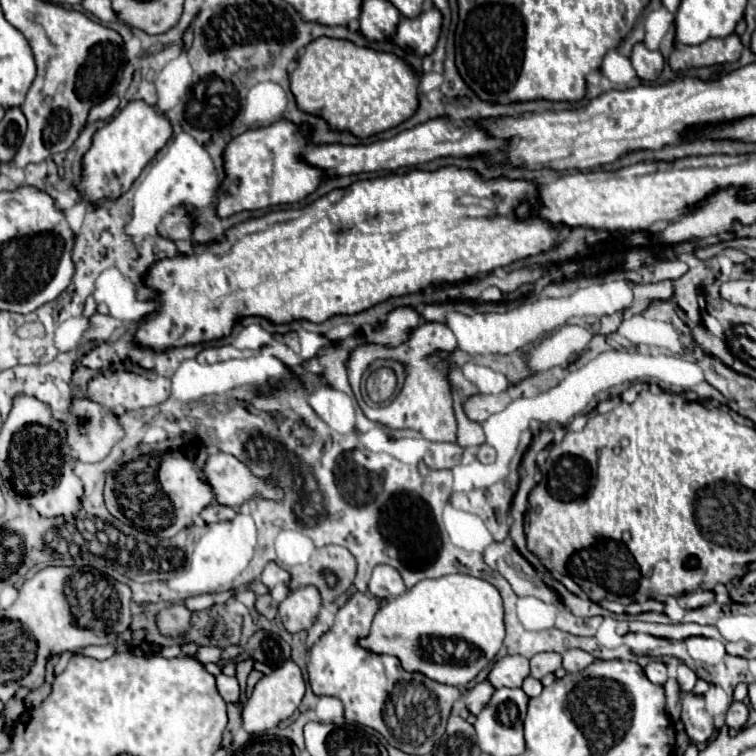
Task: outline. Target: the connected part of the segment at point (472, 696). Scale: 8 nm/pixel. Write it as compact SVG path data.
M485 680L485 682L479 682L475 688L471 688L469 692L465 692L465 704L469 708L471 714L479 714L487 704L489 704L489 698L493 696L493 686Z

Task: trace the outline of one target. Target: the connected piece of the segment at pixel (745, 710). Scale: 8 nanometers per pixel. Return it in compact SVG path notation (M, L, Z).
M733 702L727 712L727 726L741 730L745 726L747 718L749 718L749 706L745 706L743 702Z

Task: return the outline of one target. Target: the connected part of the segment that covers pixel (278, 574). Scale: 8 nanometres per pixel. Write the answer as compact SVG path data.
M269 562L263 572L261 572L261 582L267 586L267 588L273 588L277 584L287 584L289 582L289 574L279 568L275 562Z

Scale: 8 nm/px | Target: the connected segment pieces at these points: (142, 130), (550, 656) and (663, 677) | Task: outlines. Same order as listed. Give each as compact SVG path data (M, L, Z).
M145 100L129 102L117 116L111 118L103 128L93 136L93 144L83 158L83 180L79 184L85 200L99 200L103 196L117 198L127 192L137 180L141 170L155 158L155 154L167 144L173 128L169 120L157 112L155 106L149 106Z
M541 652L531 658L531 676L541 680L543 676L561 668L561 654L557 652Z
M661 660L649 662L649 664L645 666L645 674L647 674L647 678L649 678L651 682L655 682L655 684L665 684L665 682L667 682L667 668L665 668L665 664L663 664Z

